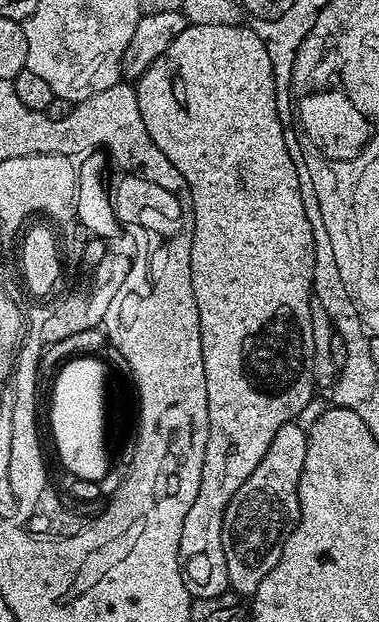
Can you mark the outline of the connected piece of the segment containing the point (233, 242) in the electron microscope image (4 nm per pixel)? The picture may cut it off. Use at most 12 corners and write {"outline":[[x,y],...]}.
{"outline":[[187,25],[136,80],[184,177],[208,445],[178,563],[315,398],[314,234],[268,49]]}

